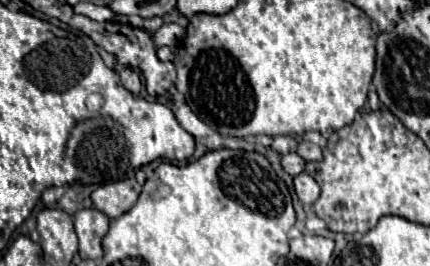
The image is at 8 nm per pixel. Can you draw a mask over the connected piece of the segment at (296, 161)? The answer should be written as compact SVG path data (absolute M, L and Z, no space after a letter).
M285 153L285 155L281 155L281 165L291 175L299 175L305 169L305 161L297 153Z

